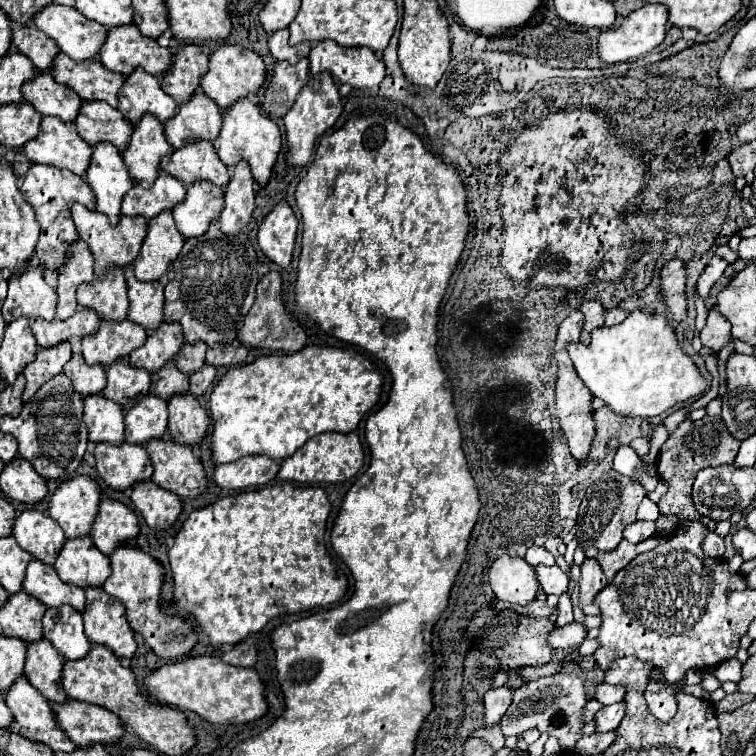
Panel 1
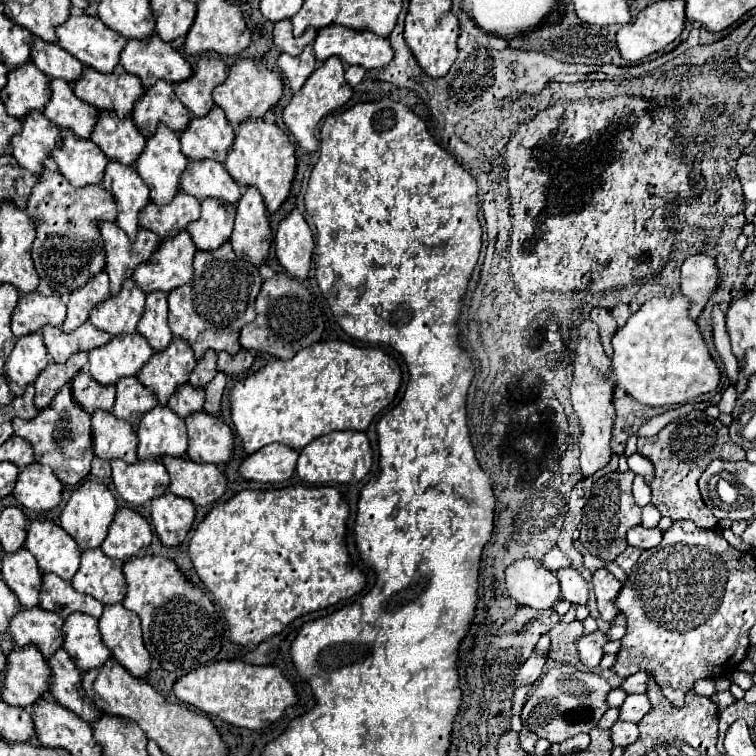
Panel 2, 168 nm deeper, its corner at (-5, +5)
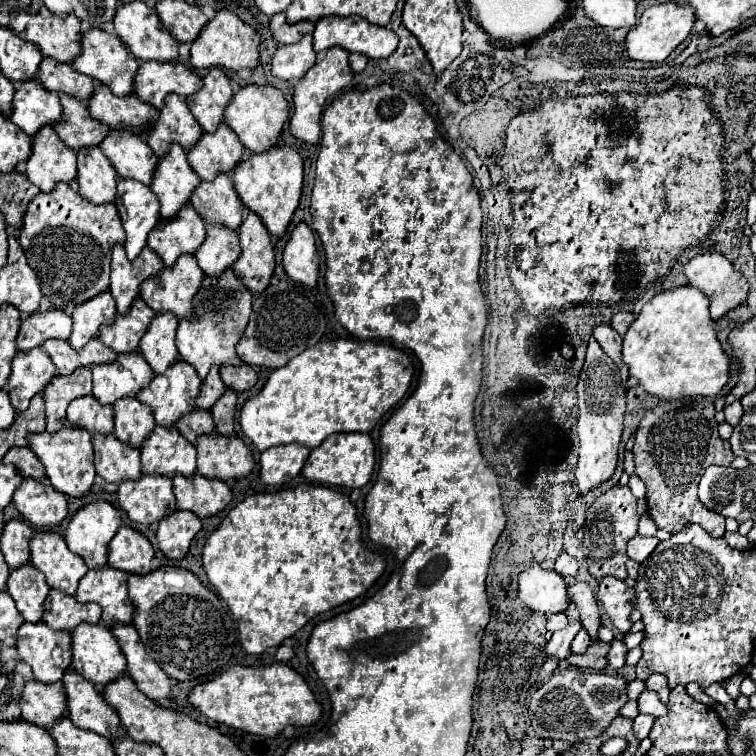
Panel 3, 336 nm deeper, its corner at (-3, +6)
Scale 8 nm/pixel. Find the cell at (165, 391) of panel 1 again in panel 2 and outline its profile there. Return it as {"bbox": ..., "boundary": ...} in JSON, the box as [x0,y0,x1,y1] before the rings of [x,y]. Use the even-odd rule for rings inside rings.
{"bbox":[167,382,205,418],"boundary":[[[187,382],[187,386],[179,386],[179,390],[175,390],[175,394],[169,398],[169,404],[167,406],[173,412],[177,412],[181,418],[185,418],[185,416],[189,416],[193,412],[203,410],[203,400],[205,400],[203,390],[193,388]]]}

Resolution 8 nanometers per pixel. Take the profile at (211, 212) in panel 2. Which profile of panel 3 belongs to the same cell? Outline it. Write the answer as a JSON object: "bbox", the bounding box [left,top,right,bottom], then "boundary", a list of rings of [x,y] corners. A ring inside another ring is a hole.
{"bbox":[195,225,241,277],"boundary":[[[207,225],[207,237],[197,249],[195,259],[207,277],[221,277],[225,269],[233,267],[233,261],[241,255],[239,235],[223,225]]]}

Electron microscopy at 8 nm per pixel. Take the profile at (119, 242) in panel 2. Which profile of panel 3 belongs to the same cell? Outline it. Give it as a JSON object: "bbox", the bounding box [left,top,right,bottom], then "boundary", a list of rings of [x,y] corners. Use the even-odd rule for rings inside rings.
{"bbox":[111,245,163,315],"boundary":[[[115,245],[113,247],[113,259],[111,259],[111,295],[113,299],[117,301],[117,313],[119,315],[127,315],[133,301],[137,299],[139,295],[139,287],[143,281],[147,279],[153,279],[157,277],[161,271],[163,271],[163,261],[157,257],[157,253],[153,253],[149,247],[143,249],[143,253],[135,259],[135,261],[129,261],[127,255],[125,255],[125,249],[123,245]]]}

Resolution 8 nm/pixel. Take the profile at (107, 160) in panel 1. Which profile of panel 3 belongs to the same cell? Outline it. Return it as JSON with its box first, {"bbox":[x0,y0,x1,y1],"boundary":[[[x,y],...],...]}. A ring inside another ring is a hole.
{"bbox":[117,179,161,261],"boundary":[[[121,179],[117,183],[117,205],[127,241],[125,251],[129,261],[133,261],[141,249],[147,245],[147,235],[159,225],[161,213],[157,205],[157,197],[153,197],[153,191],[133,179]]]}

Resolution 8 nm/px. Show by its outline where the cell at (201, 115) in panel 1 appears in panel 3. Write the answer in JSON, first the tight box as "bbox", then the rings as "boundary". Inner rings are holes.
{"bbox":[187,123,243,181],"boundary":[[[221,123],[215,133],[203,133],[187,159],[203,181],[213,181],[217,173],[231,173],[241,163],[243,149],[239,137]]]}

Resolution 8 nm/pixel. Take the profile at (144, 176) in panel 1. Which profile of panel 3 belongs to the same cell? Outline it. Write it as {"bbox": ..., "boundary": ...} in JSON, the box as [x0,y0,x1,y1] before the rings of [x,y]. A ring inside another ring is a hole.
{"bbox":[151,145,201,219],"boundary":[[[171,145],[165,159],[157,165],[151,191],[157,195],[161,203],[163,219],[173,219],[181,211],[183,205],[189,203],[193,189],[197,189],[201,179],[193,169],[189,169],[185,151],[181,145]]]}

